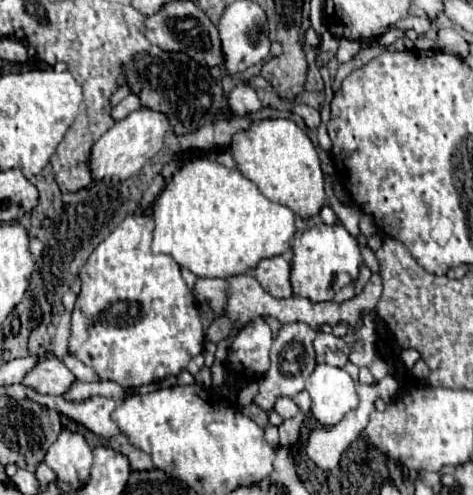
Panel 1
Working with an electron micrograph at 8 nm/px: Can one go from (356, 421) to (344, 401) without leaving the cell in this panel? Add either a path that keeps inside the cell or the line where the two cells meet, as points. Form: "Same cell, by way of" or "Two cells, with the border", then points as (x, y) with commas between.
Two cells, with the border (320, 425), (336, 425), (352, 409), (356, 409), (358, 406), (357, 384)

